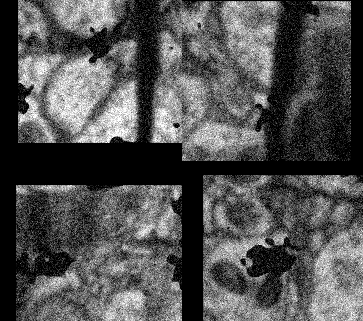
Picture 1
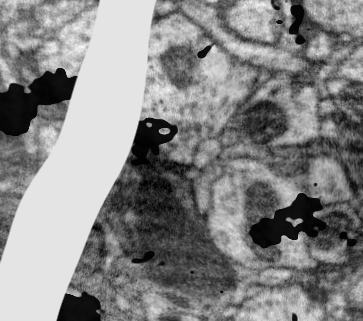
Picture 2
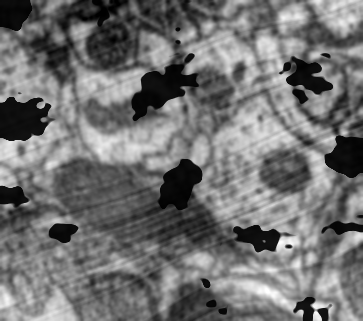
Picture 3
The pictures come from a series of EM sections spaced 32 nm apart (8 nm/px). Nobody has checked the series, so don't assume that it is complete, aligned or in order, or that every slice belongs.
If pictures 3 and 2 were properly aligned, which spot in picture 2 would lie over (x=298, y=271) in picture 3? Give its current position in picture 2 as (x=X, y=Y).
(x=23, y=43)

